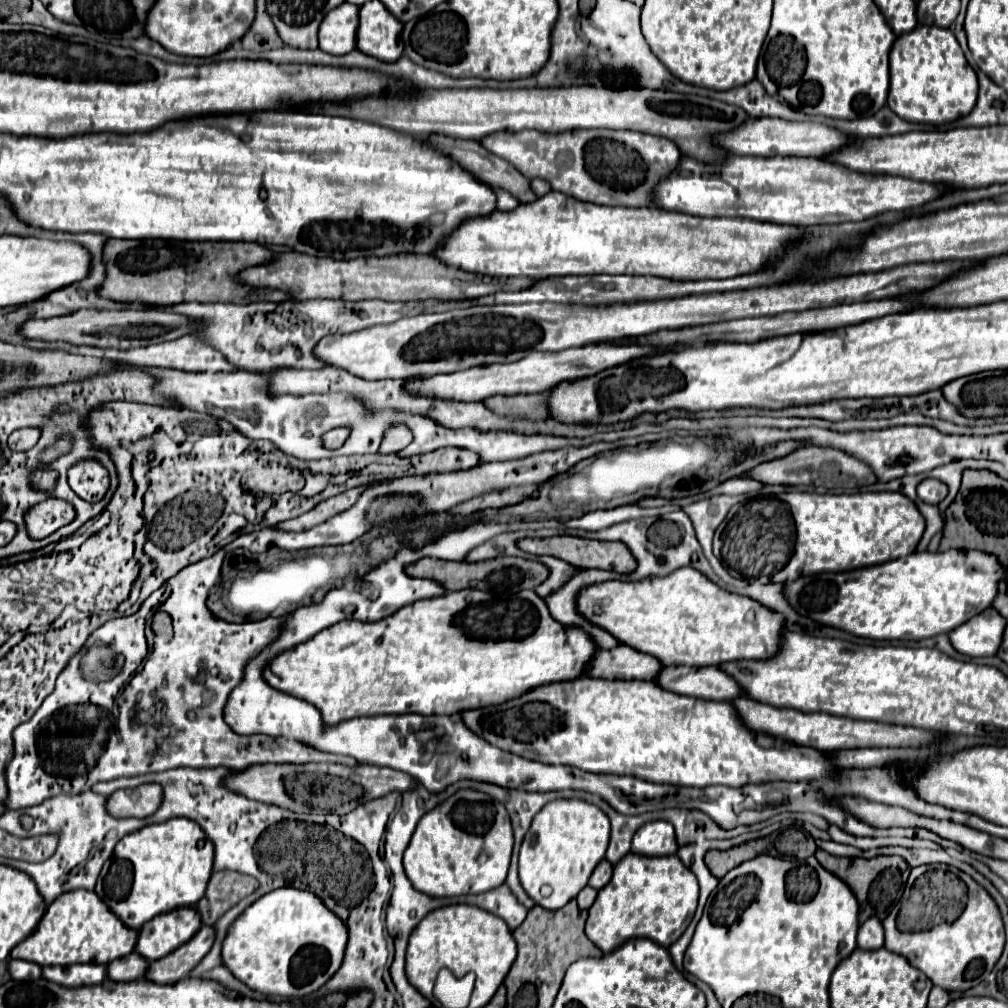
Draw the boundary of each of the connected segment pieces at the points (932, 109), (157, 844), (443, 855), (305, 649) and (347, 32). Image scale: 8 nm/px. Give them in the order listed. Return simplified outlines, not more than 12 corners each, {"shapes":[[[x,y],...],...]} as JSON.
{"shapes":[[[917,26],[889,54],[887,104],[945,124],[977,102],[949,28]],[[189,818],[121,838],[103,902],[133,930],[195,906],[213,844]],[[459,790],[419,820],[403,868],[427,896],[505,882],[505,806]],[[533,590],[341,620],[263,680],[325,726],[583,676]],[[339,4],[319,26],[319,48],[355,48],[357,6]]]}

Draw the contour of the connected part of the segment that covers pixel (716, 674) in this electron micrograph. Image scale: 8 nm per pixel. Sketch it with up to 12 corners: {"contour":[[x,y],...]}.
{"contour":[[661,666],[655,684],[683,696],[733,700],[741,688],[719,668]]}

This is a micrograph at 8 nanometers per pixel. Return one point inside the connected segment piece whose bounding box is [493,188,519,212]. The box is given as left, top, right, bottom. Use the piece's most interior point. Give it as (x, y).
(505, 202)

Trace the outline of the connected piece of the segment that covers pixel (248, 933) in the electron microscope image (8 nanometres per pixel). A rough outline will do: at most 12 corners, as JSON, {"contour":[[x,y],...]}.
{"contour":[[279,888],[237,916],[221,960],[251,990],[317,992],[345,924]]}

